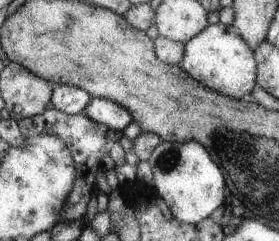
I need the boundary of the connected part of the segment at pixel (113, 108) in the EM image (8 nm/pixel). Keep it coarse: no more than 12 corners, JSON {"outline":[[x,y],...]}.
{"outline":[[92,98],[83,113],[92,121],[123,131],[130,110],[106,98]]}

